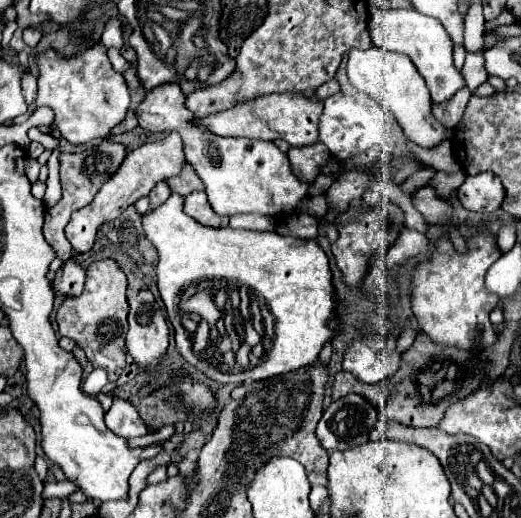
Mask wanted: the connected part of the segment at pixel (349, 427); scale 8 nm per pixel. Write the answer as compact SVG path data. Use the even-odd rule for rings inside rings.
M347 394L341 400L335 400L329 408L323 410L323 416L317 424L317 440L319 444L327 450L327 452L335 452L335 450L349 450L355 446L361 446L365 442L369 442L369 434L371 430L377 426L377 422L381 420L381 414L377 412L377 408L361 394Z

